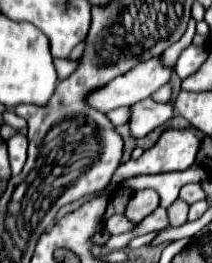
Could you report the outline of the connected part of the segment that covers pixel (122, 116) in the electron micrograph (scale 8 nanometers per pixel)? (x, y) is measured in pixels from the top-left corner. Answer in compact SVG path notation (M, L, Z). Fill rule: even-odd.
M120 107L120 109L114 109L112 113L108 113L108 119L114 125L128 125L128 113L130 113L130 107Z

